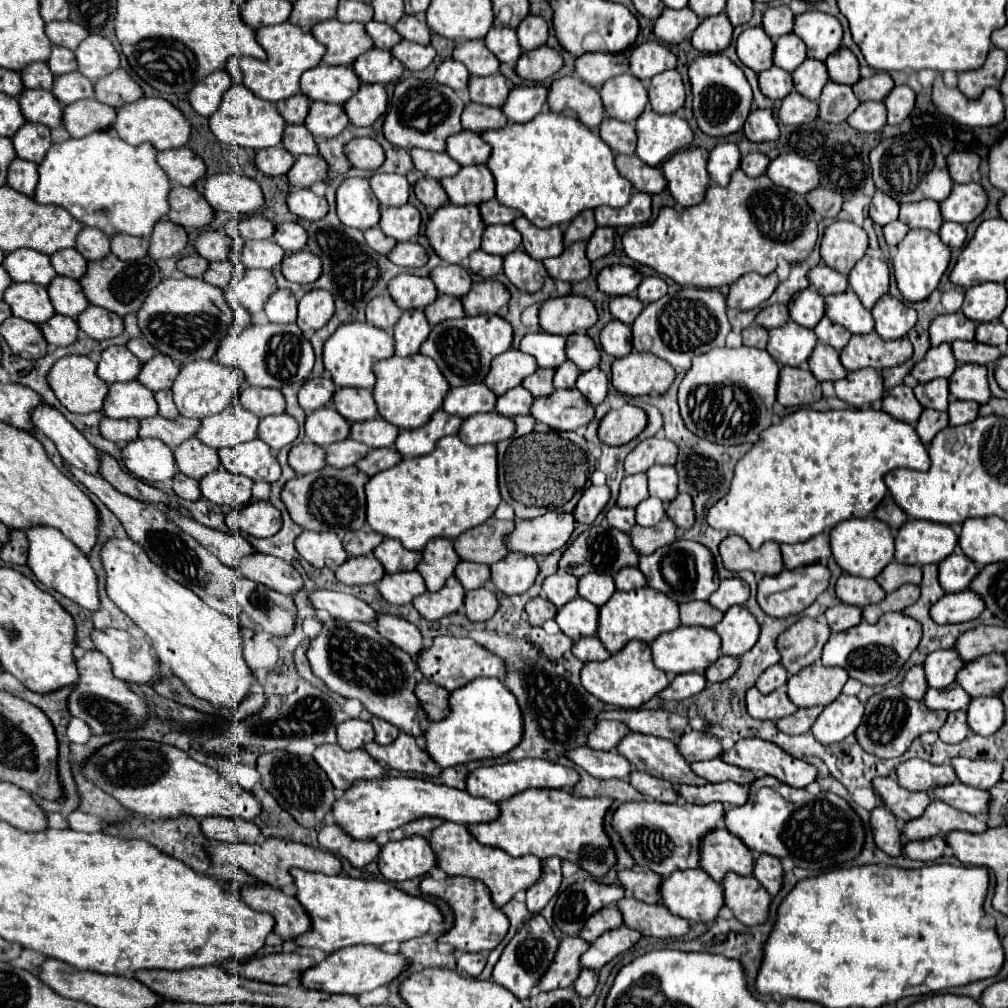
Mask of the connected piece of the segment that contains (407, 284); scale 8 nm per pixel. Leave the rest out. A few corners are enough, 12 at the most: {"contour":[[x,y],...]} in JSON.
{"contour":[[398,275],[388,291],[400,309],[438,299],[432,279]]}

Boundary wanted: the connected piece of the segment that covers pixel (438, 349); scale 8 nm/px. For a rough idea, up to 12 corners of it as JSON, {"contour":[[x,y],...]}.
{"contour":[[500,315],[434,325],[420,353],[450,387],[482,383],[508,351]]}

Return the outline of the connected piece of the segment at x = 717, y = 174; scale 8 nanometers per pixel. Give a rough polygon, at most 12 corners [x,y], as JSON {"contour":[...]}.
{"contour":[[718,143],[708,159],[716,185],[740,167],[736,143]]}

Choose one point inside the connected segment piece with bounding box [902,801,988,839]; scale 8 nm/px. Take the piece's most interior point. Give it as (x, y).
(939, 818)

